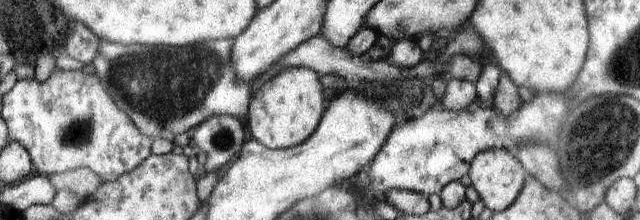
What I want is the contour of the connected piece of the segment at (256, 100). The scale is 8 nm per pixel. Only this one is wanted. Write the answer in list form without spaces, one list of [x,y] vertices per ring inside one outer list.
[[[307,68],[276,71],[254,90],[249,104],[248,127],[257,143],[270,150],[284,150],[305,143],[321,122],[327,104],[320,77]]]

